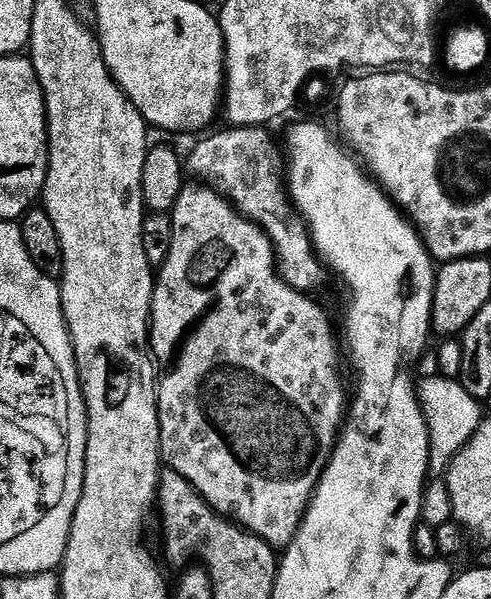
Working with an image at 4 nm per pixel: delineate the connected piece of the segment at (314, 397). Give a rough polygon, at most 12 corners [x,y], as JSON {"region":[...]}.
{"region":[[183,185],[162,460],[285,548],[348,417],[340,338]]}

